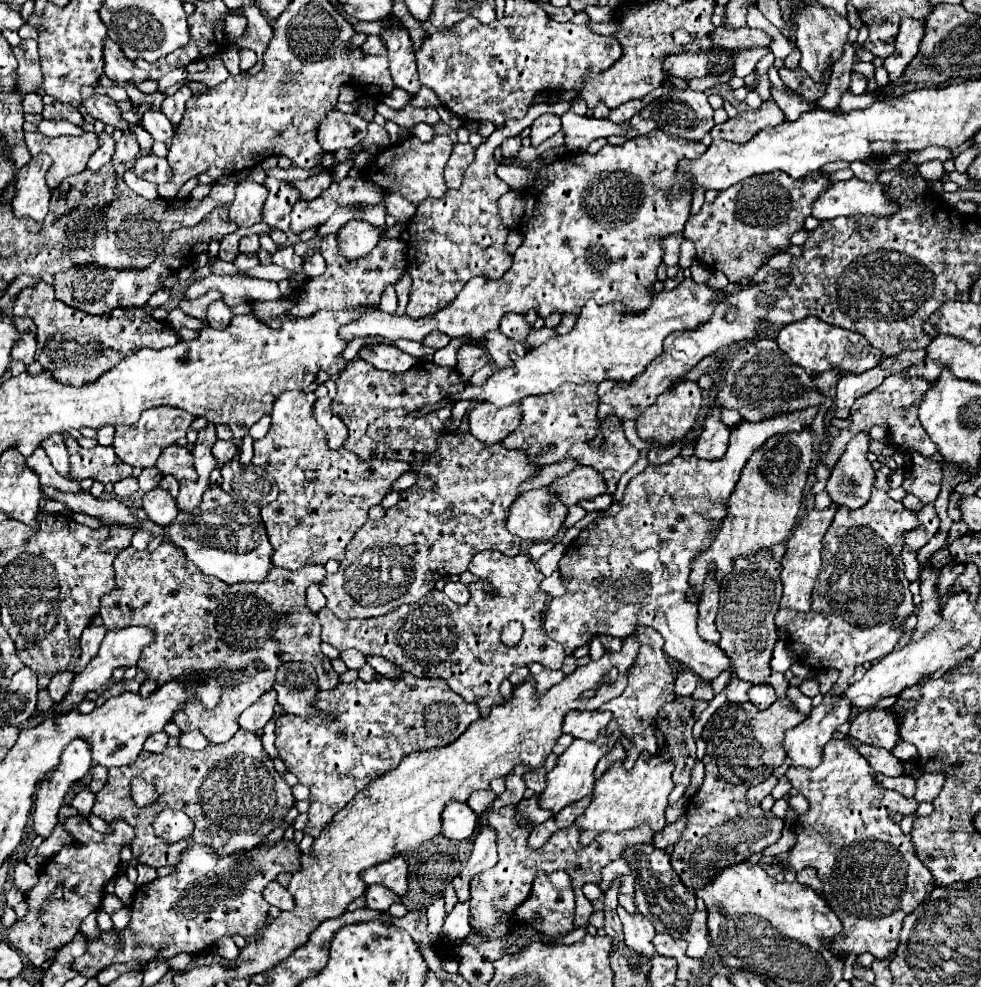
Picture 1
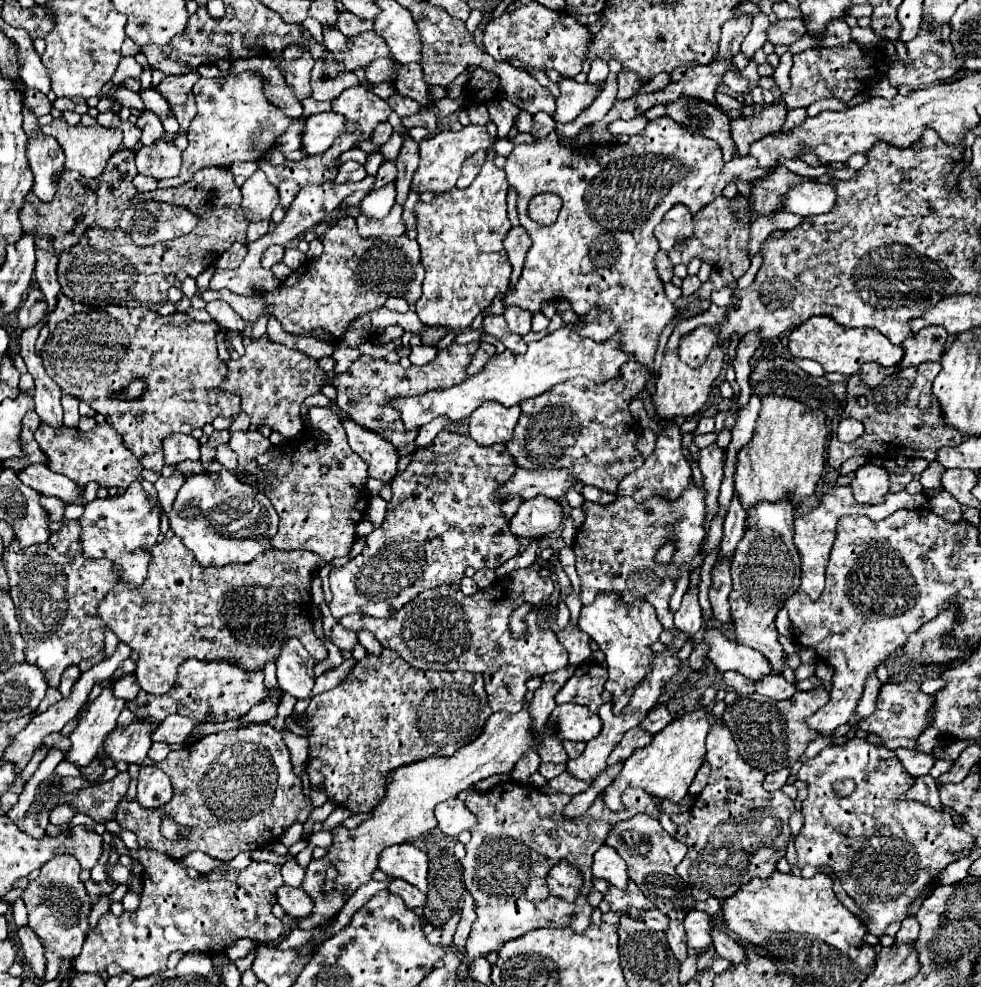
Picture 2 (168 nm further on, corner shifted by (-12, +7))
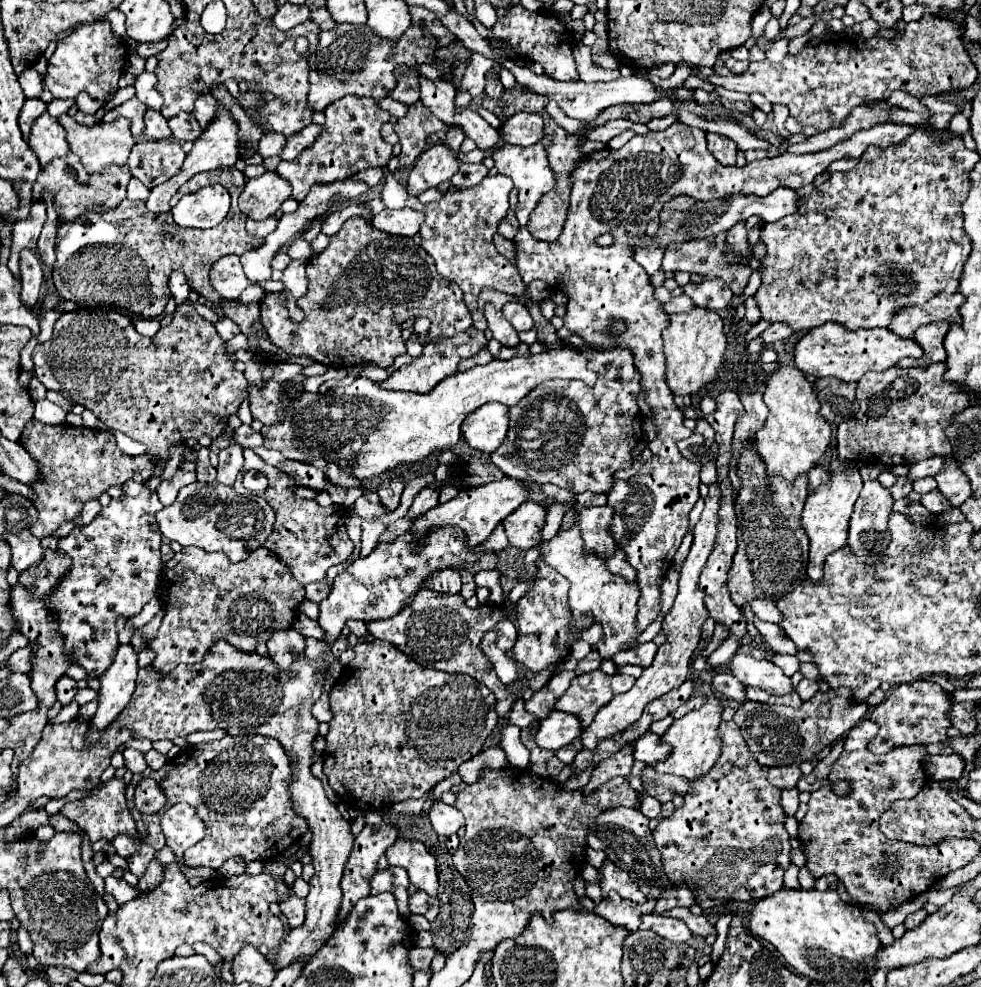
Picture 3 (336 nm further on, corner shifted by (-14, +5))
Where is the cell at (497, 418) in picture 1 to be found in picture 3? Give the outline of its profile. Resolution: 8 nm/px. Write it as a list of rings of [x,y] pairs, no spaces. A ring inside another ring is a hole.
[[[486,403],[484,407],[480,407],[472,415],[468,415],[468,419],[464,419],[464,423],[462,423],[464,441],[472,449],[482,451],[482,453],[496,451],[496,447],[500,447],[500,443],[506,439],[506,431],[508,431],[508,407],[500,407],[498,403]]]

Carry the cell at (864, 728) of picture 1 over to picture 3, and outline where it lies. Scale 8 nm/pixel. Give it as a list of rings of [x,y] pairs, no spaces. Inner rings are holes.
[[[912,681],[894,687],[888,697],[870,713],[870,719],[878,723],[876,737],[868,743],[868,749],[876,755],[888,753],[900,745],[916,745],[916,743],[944,743],[948,739],[946,729],[950,727],[950,695],[932,681]]]

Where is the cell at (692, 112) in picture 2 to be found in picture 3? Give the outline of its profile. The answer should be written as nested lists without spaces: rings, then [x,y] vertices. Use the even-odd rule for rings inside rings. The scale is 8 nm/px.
[[[708,133],[708,149],[712,149],[712,155],[724,166],[733,166],[736,164],[737,147],[733,141]]]

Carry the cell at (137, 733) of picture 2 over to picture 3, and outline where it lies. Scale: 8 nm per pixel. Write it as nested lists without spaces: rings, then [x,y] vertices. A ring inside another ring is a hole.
[[[126,749],[124,751],[124,759],[126,759],[126,769],[136,773],[142,773],[146,769],[146,761],[144,761],[144,753],[136,751],[136,749]]]

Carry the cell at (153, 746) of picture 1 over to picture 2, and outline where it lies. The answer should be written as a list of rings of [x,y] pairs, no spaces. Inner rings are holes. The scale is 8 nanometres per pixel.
[[[154,743],[152,749],[150,749],[150,753],[148,753],[148,757],[156,763],[156,761],[166,759],[168,753],[170,753],[170,745],[168,745],[168,743]]]

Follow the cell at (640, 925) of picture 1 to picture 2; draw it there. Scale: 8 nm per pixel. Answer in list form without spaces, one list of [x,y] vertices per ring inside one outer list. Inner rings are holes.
[[[634,883],[628,885],[628,891],[610,887],[608,893],[604,895],[604,899],[610,903],[612,911],[624,911],[634,921],[642,921],[640,911],[650,911],[656,907],[654,903],[650,903],[650,899],[644,897],[644,893]]]

